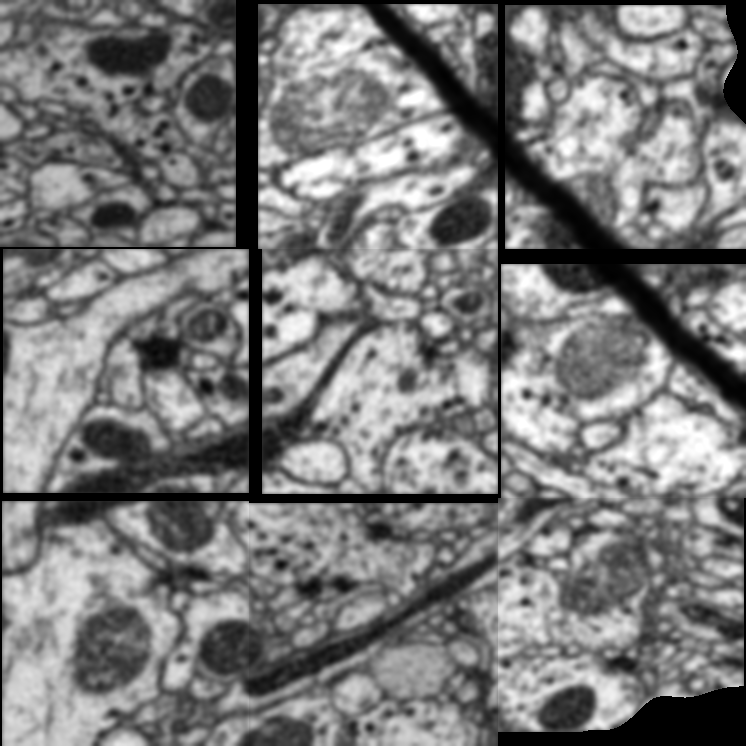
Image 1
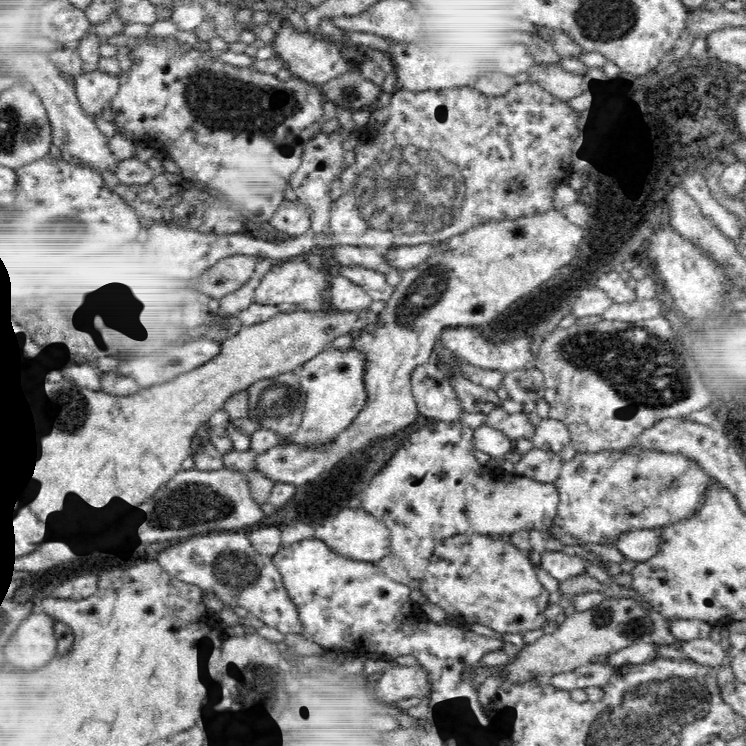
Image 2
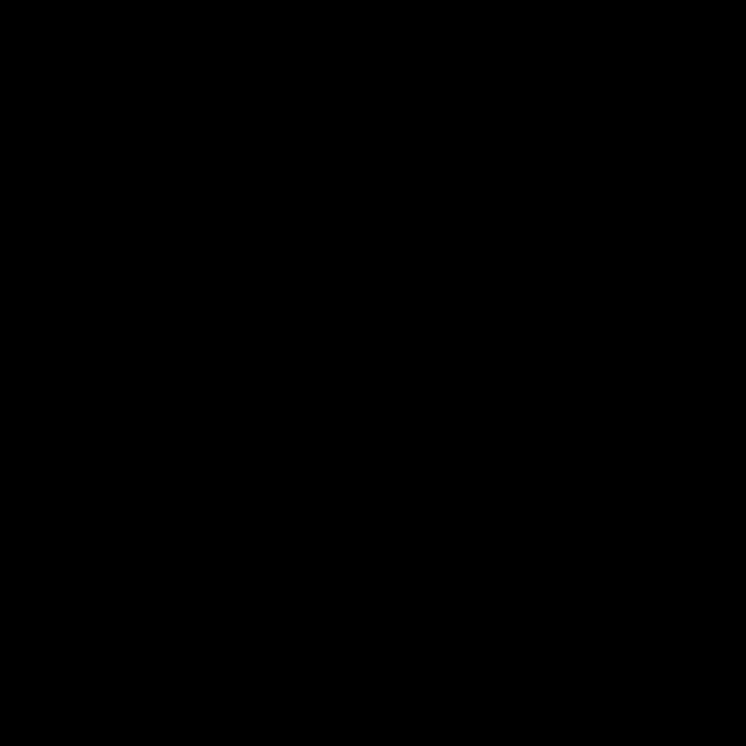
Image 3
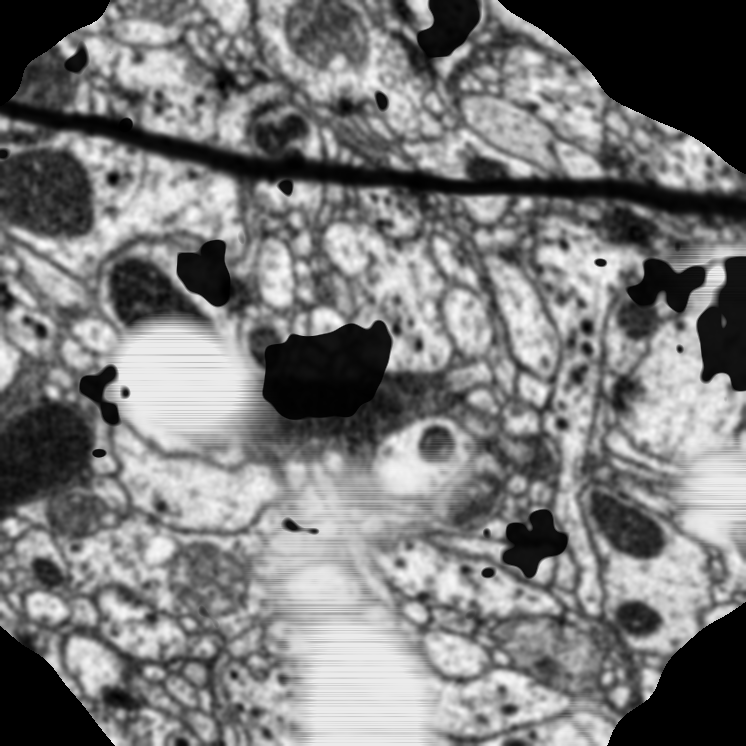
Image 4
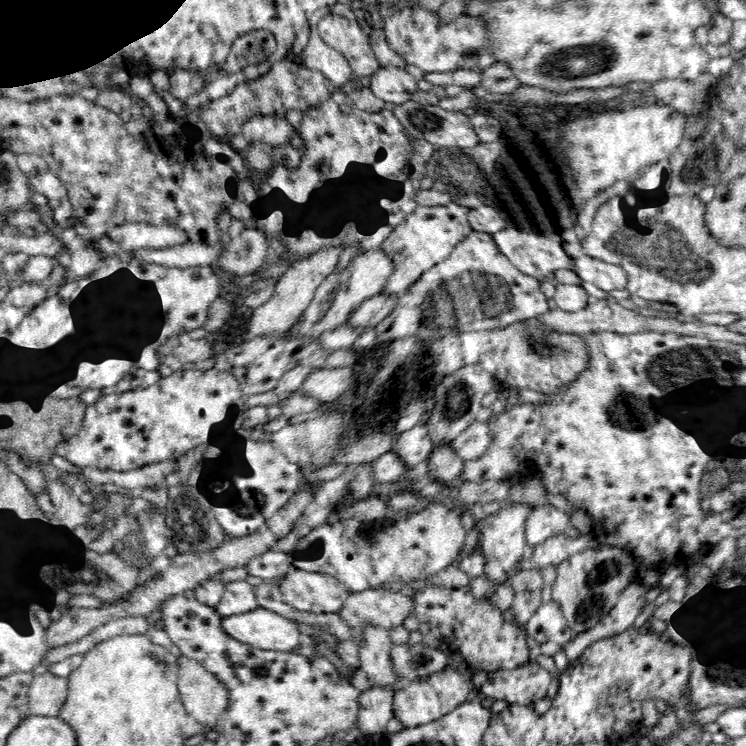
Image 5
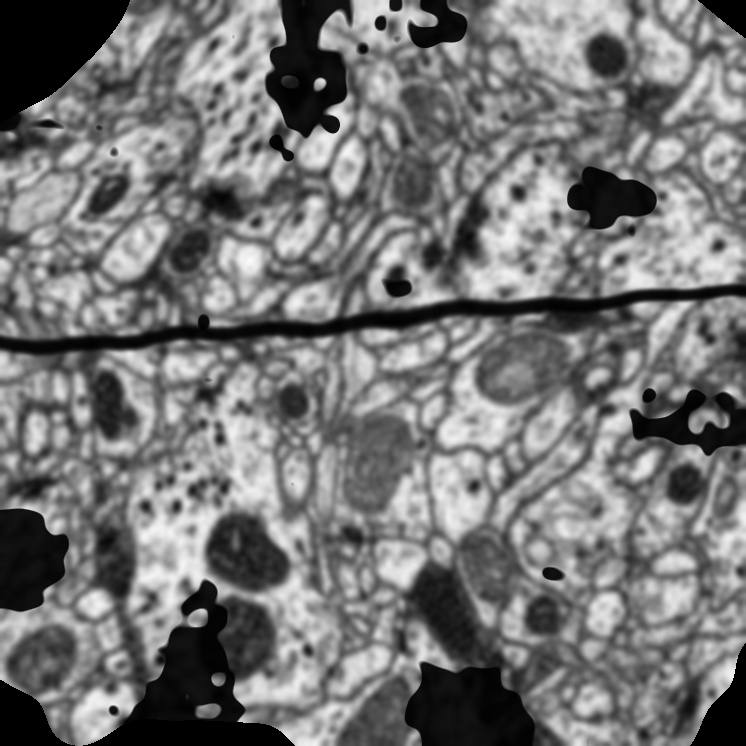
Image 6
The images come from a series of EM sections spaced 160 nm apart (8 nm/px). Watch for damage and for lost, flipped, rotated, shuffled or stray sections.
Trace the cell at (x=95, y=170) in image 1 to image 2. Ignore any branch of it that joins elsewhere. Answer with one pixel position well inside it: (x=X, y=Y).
(x=435, y=164)

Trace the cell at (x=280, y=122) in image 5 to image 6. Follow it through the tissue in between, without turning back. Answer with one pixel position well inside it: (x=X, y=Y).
(x=633, y=472)

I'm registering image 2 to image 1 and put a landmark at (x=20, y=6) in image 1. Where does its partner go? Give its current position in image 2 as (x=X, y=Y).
(x=149, y=46)

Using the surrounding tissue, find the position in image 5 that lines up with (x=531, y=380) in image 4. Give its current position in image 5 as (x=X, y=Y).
(x=241, y=610)

